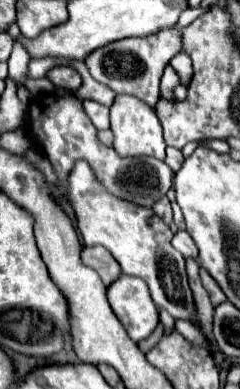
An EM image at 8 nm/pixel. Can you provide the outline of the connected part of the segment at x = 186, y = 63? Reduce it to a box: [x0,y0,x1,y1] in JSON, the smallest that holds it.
[169,52,193,85]

